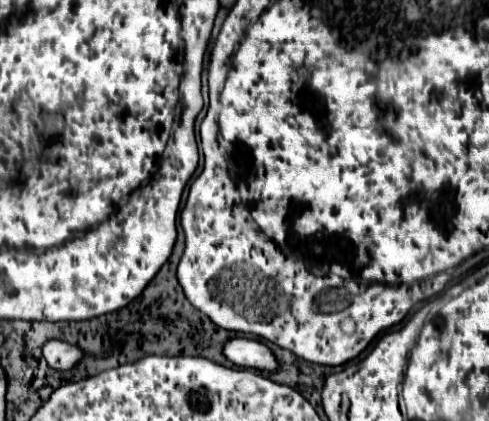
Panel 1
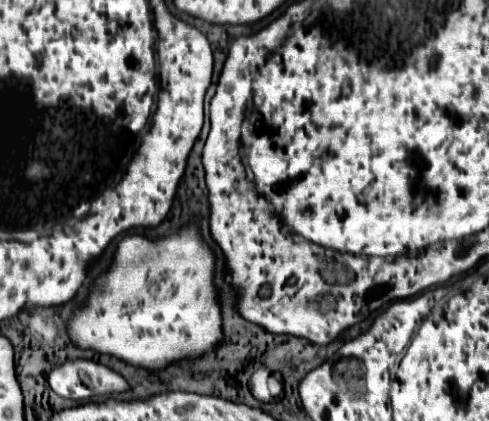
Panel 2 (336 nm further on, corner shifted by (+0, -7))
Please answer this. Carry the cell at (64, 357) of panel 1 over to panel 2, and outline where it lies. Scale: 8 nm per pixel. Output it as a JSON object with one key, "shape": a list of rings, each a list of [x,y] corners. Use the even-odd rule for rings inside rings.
{"shape":[[[74,360],[56,366],[48,374],[50,388],[68,400],[90,400],[94,396],[122,394],[130,384],[114,370],[94,360]]]}

